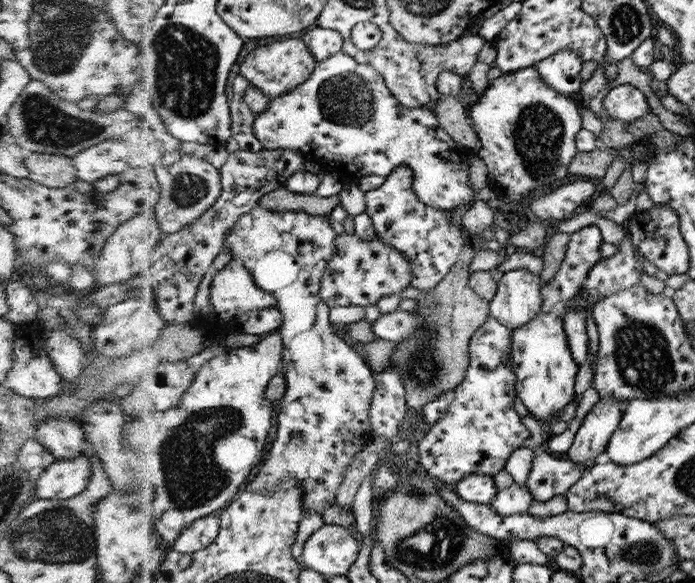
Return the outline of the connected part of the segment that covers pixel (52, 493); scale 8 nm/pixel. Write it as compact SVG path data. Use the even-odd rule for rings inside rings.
M80 454L72 459L55 459L38 477L35 498L67 499L78 495L91 477L90 457Z

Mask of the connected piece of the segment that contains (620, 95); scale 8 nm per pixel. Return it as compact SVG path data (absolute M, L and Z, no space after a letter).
M632 84L612 88L602 104L610 117L620 119L624 123L632 123L636 118L650 112L646 96Z

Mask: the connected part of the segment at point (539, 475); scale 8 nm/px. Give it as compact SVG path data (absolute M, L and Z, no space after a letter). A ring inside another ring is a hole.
M545 445L536 446L533 450L532 469L528 473L526 484L528 484L527 487L530 493L532 493L532 499L540 502L546 502L558 495L565 494L573 484L576 484L577 480L582 478L586 470L601 461L592 461L590 465L582 465L582 463L576 463L576 461L572 461L572 459L564 456L553 455Z

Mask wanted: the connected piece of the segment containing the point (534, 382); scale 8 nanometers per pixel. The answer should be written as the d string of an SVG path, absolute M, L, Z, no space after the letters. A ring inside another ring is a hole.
M595 224L588 225L571 234L566 256L560 270L550 282L542 283L541 302L534 320L511 330L514 372L517 373L518 398L536 420L547 420L562 410L574 397L574 378L578 374L578 364L572 360L568 350L569 338L564 332L565 317L574 297L586 288L591 268L602 261L600 246L602 236Z

